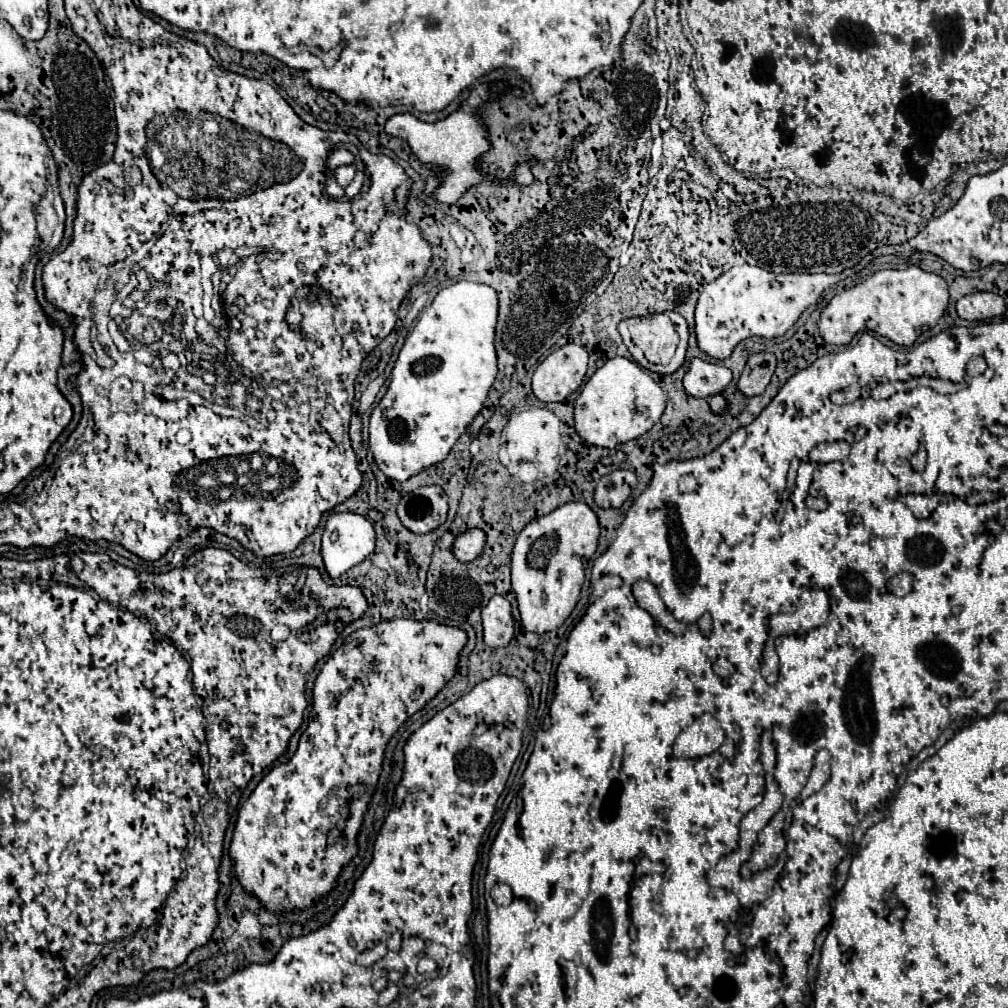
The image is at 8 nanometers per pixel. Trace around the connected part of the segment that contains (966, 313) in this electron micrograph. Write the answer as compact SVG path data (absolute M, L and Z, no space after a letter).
M974 292L956 302L958 316L964 320L988 320L1002 316L1006 310L1004 298L992 292Z

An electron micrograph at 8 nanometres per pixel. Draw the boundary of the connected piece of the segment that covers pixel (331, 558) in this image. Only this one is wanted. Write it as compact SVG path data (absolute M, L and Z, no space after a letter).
M350 512L330 514L324 526L324 534L322 534L322 558L324 558L324 566L330 578L338 578L340 574L348 572L352 566L368 558L374 552L374 540L376 540L374 528L364 516L350 514Z

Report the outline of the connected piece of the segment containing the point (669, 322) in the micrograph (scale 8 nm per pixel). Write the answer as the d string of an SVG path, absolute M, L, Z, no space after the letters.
M664 312L664 314L650 314L642 318L628 318L618 324L618 332L632 354L634 362L638 362L642 368L658 374L672 374L676 372L686 354L688 346L688 324L678 312Z

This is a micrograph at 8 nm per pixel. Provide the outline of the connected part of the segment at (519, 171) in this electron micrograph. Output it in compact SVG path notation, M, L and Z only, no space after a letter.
M532 160L526 162L526 164L522 164L520 168L516 168L516 172L514 172L514 180L516 180L518 184L532 184L534 176L532 176L532 172L530 172L530 164L532 164Z

